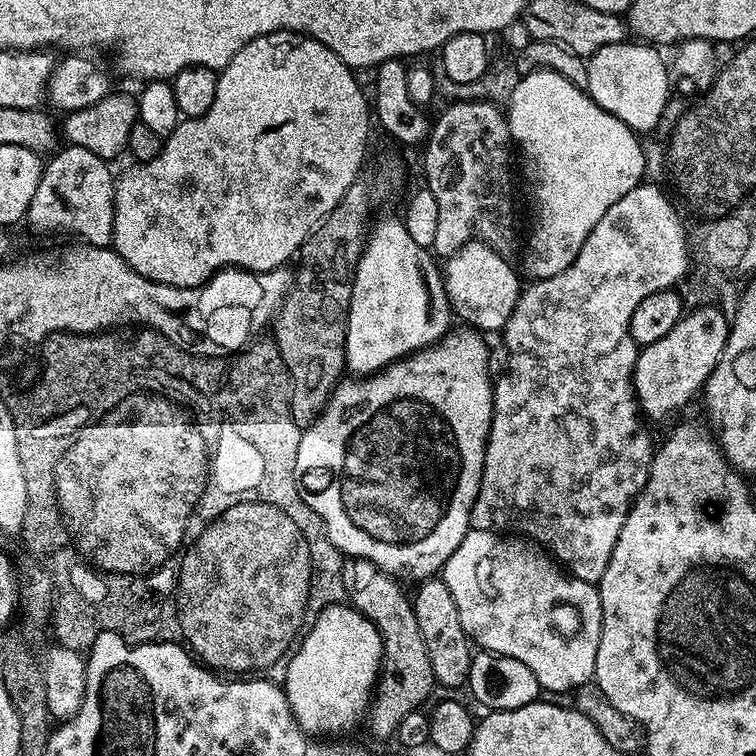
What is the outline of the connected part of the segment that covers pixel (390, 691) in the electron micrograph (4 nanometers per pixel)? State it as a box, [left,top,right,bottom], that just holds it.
[342,558,436,741]

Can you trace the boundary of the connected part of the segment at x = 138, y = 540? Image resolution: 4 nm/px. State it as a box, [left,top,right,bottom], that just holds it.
[57,396,205,571]

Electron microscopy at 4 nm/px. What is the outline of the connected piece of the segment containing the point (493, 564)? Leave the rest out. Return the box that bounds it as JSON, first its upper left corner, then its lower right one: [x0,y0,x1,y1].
[442,528,602,693]

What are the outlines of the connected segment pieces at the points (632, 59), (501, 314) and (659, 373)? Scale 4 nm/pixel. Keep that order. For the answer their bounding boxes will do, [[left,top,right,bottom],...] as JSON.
[[587,42,670,134],[442,240,522,334],[632,306,730,421]]

